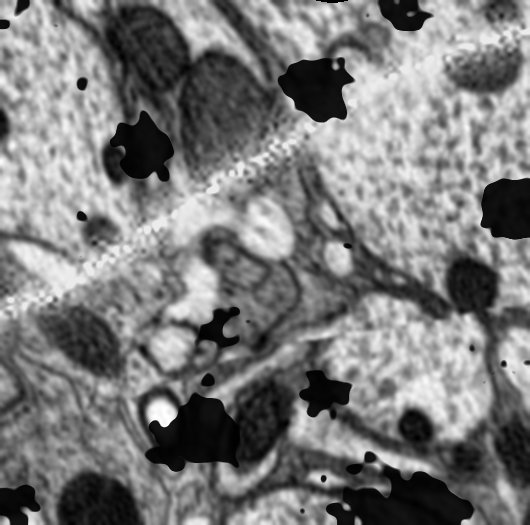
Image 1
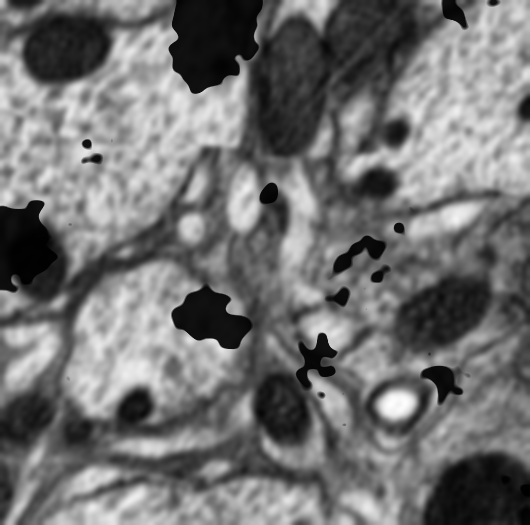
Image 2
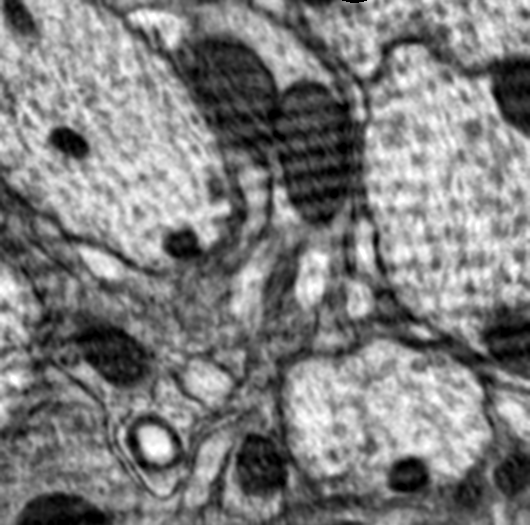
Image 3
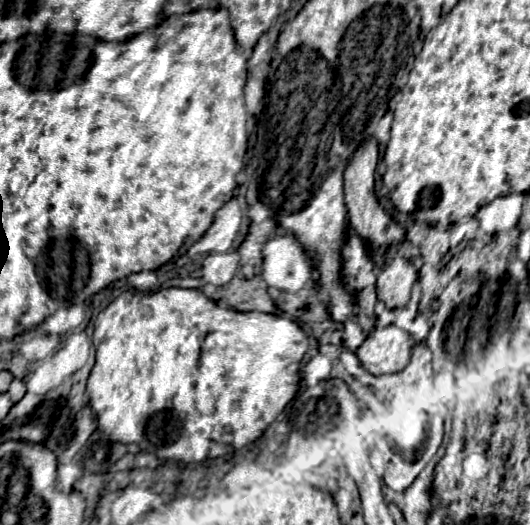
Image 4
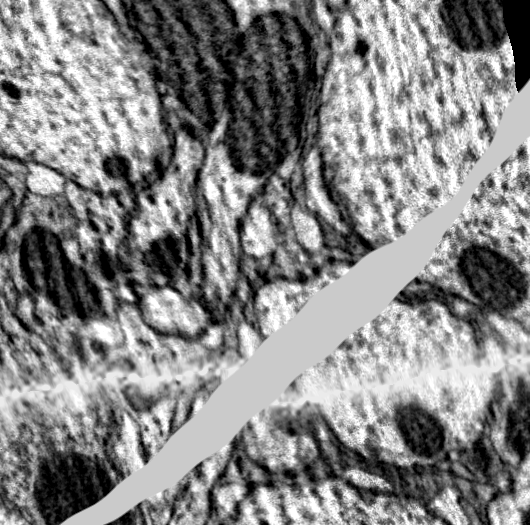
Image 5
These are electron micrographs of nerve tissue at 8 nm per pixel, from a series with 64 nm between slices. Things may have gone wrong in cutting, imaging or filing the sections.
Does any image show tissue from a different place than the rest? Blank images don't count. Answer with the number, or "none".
none

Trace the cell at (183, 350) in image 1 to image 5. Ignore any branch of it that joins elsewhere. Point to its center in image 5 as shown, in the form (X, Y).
(171, 312)

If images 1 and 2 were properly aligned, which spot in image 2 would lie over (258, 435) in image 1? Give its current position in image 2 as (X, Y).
(283, 422)

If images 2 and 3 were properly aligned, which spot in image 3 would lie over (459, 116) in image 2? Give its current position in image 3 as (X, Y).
(155, 165)

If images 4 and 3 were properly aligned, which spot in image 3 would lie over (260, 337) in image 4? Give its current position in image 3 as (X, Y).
(315, 379)

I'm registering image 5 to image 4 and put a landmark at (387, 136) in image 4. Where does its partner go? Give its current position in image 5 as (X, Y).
(164, 111)

